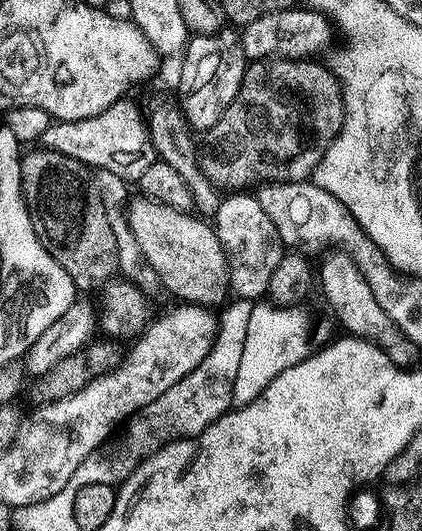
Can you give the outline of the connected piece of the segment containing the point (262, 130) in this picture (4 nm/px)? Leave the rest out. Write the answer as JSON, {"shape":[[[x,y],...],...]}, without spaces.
{"shape":[[[261,59],[246,64],[239,92],[217,125],[202,136],[201,164],[205,177],[216,188],[251,189],[254,183],[298,185],[312,178],[325,149],[339,136],[343,127],[343,92],[341,84],[319,61],[298,59]]]}

